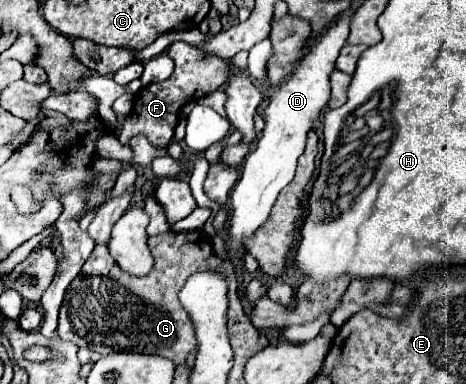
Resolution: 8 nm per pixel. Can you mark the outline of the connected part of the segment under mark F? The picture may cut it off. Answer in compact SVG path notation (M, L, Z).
M174 41L168 47L166 53L176 63L174 73L164 83L148 85L136 95L134 111L132 111L130 117L126 117L126 121L122 125L122 131L120 131L120 137L118 137L122 145L130 145L132 137L144 135L154 147L166 147L170 143L170 139L174 137L174 127L178 123L180 107L190 103L190 101L200 99L202 95L208 95L208 93L216 91L218 87L222 87L228 81L228 75L230 75L228 65L216 55L212 57L212 55L202 53L200 47L192 47L184 41Z

